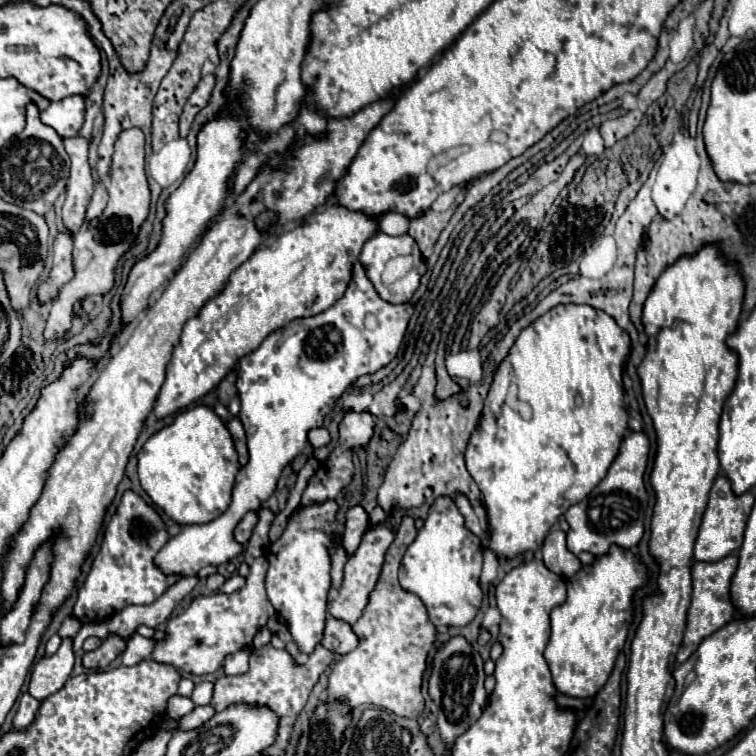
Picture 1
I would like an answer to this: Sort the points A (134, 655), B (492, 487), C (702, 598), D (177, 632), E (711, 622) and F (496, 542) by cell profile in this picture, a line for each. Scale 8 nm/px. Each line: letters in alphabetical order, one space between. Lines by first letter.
A
B F
C E
D

